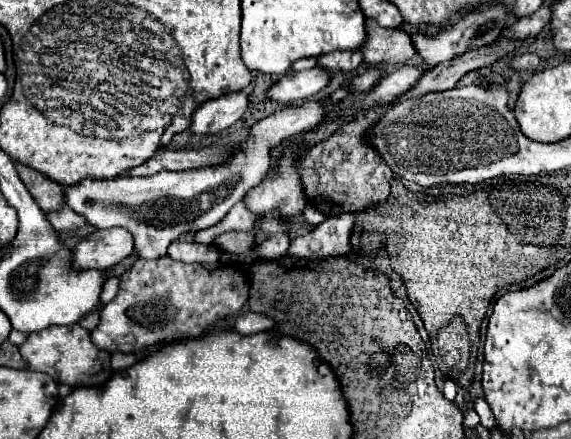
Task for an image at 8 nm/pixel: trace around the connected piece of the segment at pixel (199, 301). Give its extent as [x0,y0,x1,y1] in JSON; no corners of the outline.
[90,257,248,353]

